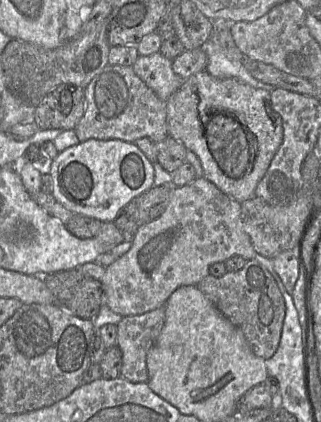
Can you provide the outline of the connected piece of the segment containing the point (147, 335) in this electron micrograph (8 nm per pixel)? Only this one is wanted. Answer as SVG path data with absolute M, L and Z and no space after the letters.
M165 306L141 315L124 316L117 326L117 346L122 352L121 377L147 383L147 354L165 322Z

